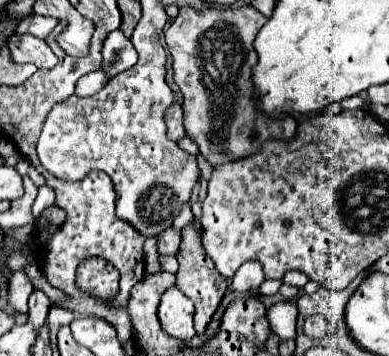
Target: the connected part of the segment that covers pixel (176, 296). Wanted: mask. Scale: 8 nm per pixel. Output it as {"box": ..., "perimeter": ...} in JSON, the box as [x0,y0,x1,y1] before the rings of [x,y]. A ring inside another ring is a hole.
{"box":[158,287,194,339],"perimeter":[[[170,287],[164,291],[158,307],[158,317],[162,329],[176,337],[176,339],[190,339],[194,337],[194,303],[178,289]]]}

